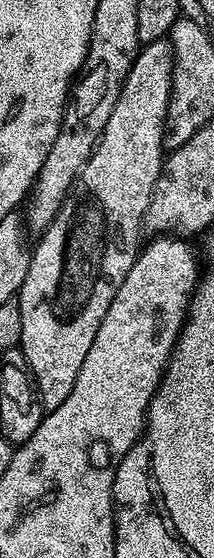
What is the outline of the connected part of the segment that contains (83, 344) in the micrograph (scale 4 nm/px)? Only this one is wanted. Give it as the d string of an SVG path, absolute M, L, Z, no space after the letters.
M167 39L155 40L143 45L136 53L134 62L130 66L130 74L126 74L126 82L118 94L118 102L114 102L114 111L110 113L110 118L106 122L106 130L100 135L100 141L90 154L90 158L82 166L82 170L77 174L68 196L62 202L58 214L48 223L47 228L39 233L37 242L32 248L32 261L26 274L26 282L22 282L20 287L20 309L22 310L22 338L19 349L24 354L24 362L36 386L36 393L40 395L40 404L46 410L51 410L62 406L66 402L66 397L70 395L70 390L74 390L74 382L78 378L78 370L82 370L82 362L86 359L90 345L94 342L94 334L98 334L98 326L102 326L102 318L106 318L106 310L110 310L110 302L114 302L114 294L118 294L118 286L126 279L126 274L130 274L130 266L134 266L137 255L142 247L140 232L144 215L150 206L150 194L154 190L154 182L158 182L160 169L164 166L166 159L166 119L168 116L168 95L172 92L172 45Z

